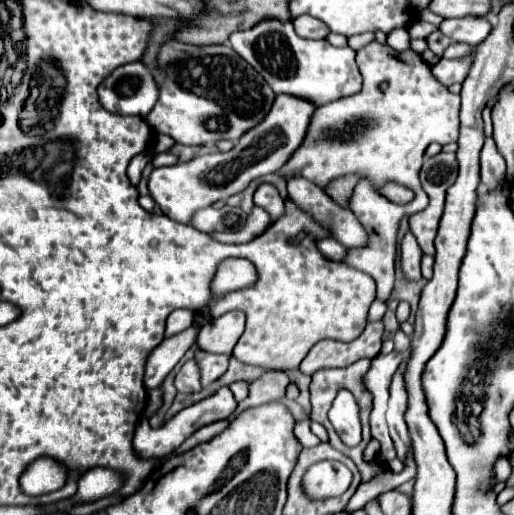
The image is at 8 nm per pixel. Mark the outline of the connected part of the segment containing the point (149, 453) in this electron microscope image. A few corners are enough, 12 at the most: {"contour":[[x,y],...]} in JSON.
{"contour":[[227,386],[183,408],[161,428],[139,420],[142,458],[175,452],[199,428],[227,420],[237,400]]}

